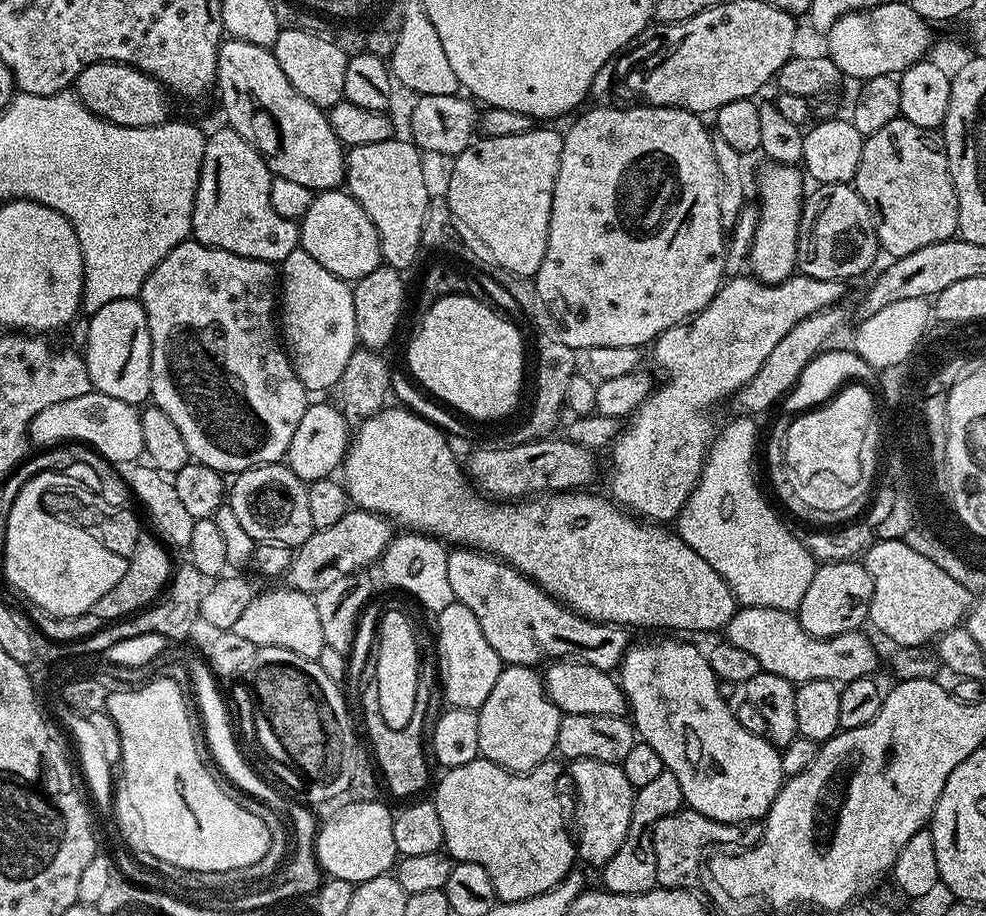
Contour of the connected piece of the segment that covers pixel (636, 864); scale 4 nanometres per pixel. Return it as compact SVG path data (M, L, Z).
M667 770L658 774L658 778L653 778L647 786L636 789L634 814L630 818L630 830L626 830L626 842L618 846L618 854L614 854L614 858L610 858L610 862L602 869L603 887L607 891L618 894L642 894L657 887L652 828L658 822L658 818L681 811L684 803L678 779Z

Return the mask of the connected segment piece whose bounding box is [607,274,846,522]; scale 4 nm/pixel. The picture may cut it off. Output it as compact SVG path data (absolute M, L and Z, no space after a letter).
M751 274L736 276L733 280L731 277L725 279L715 298L702 311L657 336L650 351L656 363L655 371L664 375L664 381L653 387L652 393L631 414L615 444L611 445L612 477L607 489L611 499L629 513L649 522L675 521L700 481L704 459L714 441L712 407L722 403L727 396L728 399L735 397L740 388L762 370L762 364L770 358L770 350L774 350L798 322L810 318L815 312L837 307L844 296L844 288L846 284L842 280L823 280L799 274L789 276L780 284L763 284Z

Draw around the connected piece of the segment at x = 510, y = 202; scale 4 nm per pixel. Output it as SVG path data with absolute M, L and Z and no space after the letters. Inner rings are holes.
M534 126L526 134L510 134L510 138L484 136L473 139L468 148L451 161L452 173L448 176L446 191L450 210L467 235L488 247L495 267L505 268L516 276L532 278L542 266L542 258L546 258L554 182L558 178L563 145L563 135L559 131L556 133L552 126Z

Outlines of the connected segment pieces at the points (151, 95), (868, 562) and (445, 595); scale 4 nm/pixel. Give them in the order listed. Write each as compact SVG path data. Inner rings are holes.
M103 60L86 66L86 70L82 70L74 81L74 91L95 116L109 120L111 124L127 128L152 128L169 119L168 108L164 105L165 89L151 76L128 64Z
M877 539L862 557L862 563L872 575L868 620L878 631L893 640L893 645L901 648L927 645L943 632L957 627L970 611L968 588L950 578L942 566L930 562L926 554L920 553L911 544Z
M396 534L380 557L378 568L384 571L386 583L409 592L422 607L429 608L429 613L435 614L454 603L450 577L446 570L448 553L449 549L441 541L427 534Z

